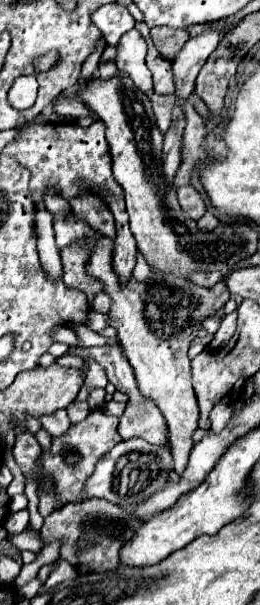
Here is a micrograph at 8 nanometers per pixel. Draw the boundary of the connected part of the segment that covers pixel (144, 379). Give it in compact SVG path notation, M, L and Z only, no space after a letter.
M75 216L53 218L53 230L59 250L73 244L85 246L89 250L89 260L85 268L89 276L103 282L105 294L111 296L111 308L107 312L109 326L117 330L117 340L129 364L135 370L141 394L151 398L167 420L175 472L181 474L183 468L187 466L189 452L193 448L191 434L197 430L197 420L199 420L199 406L191 386L191 360L187 356L187 350L191 342L197 338L197 330L201 330L203 320L213 316L213 312L221 310L229 300L225 276L213 288L203 288L187 278L151 270L149 278L145 280L147 284L137 282L133 276L125 284L121 284L113 270L111 238L105 238L103 234L93 230L87 222Z

